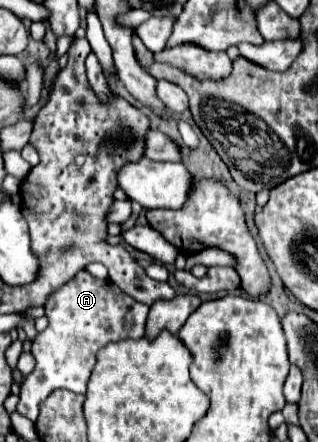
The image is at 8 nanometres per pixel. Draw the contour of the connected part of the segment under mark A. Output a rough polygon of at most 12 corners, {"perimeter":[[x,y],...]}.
{"perimeter":[[80,270],[46,302],[18,412],[86,394],[96,352],[142,338],[148,306]]}

